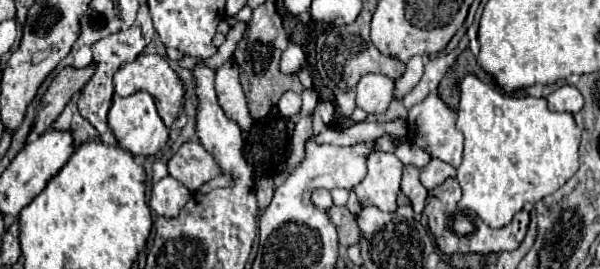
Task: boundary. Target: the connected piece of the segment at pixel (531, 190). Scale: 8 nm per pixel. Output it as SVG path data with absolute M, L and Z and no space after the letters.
M466 76L460 84L456 122L464 134L464 160L456 176L462 188L460 208L476 212L490 228L502 228L526 202L534 204L564 186L580 166L580 130L572 114L582 106L582 94L568 84L556 88L547 104L542 97L512 97L476 76Z

